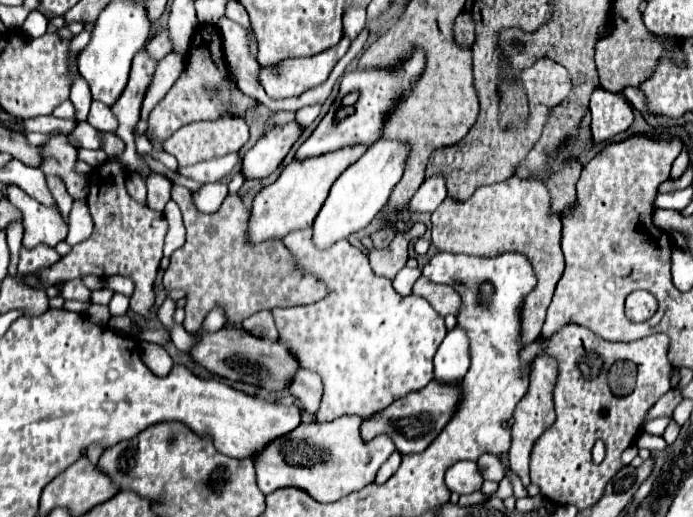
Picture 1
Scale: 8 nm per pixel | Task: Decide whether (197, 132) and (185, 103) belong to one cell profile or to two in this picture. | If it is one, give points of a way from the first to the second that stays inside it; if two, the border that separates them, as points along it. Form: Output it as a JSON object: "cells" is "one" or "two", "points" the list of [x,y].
{"cells":"two","points":[[161,150],[161,142],[170,137],[170,135],[173,135],[180,127],[203,120],[216,120],[222,115],[229,114]]}

